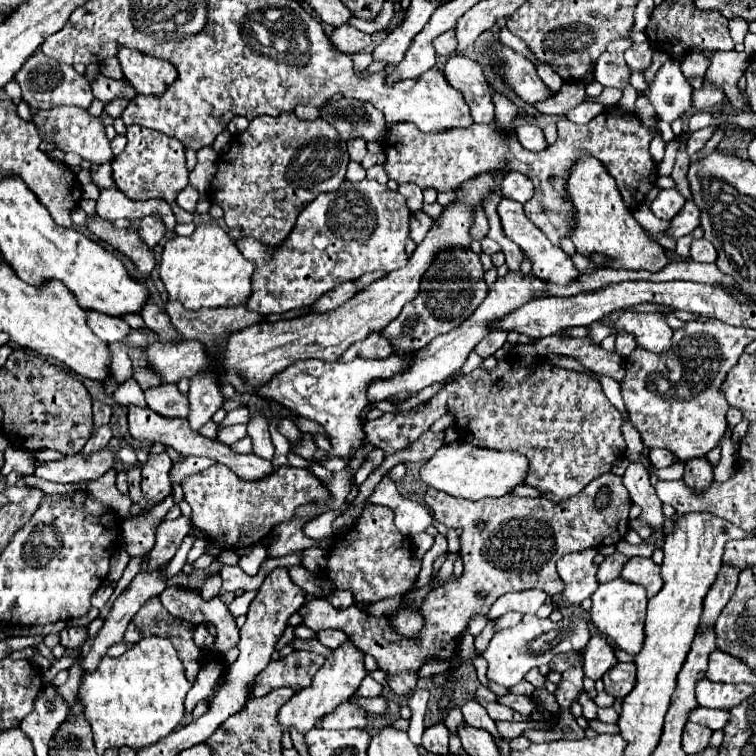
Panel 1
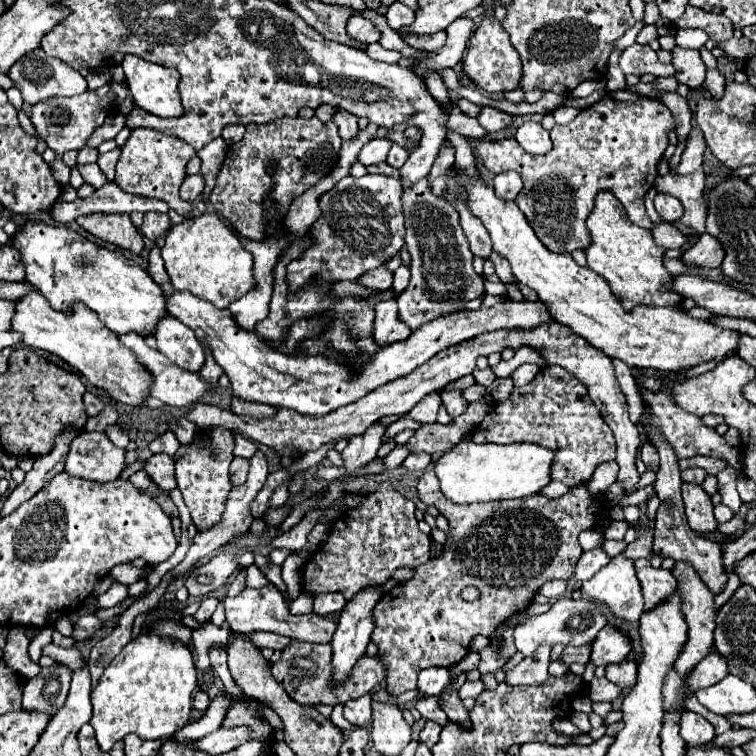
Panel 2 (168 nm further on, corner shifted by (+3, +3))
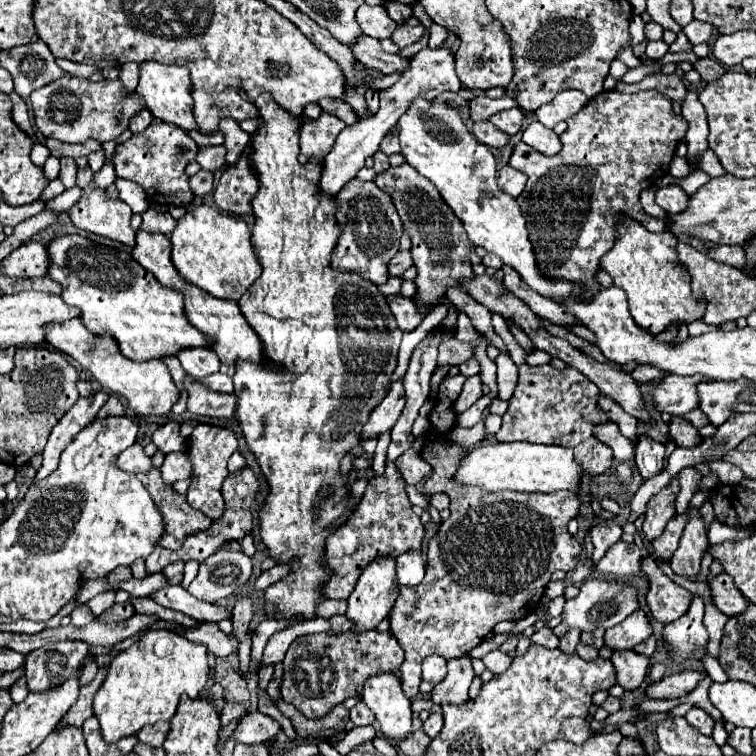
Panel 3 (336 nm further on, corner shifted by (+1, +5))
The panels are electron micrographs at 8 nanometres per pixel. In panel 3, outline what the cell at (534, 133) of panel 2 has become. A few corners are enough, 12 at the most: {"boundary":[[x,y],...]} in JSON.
{"boundary":[[536,120],[522,140],[540,154],[554,156],[562,148],[554,130]]}

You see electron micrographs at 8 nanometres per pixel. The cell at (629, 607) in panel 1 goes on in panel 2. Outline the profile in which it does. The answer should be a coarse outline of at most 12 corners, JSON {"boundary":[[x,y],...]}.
{"boundary":[[622,554],[586,580],[586,598],[638,622],[644,598],[634,560]]}

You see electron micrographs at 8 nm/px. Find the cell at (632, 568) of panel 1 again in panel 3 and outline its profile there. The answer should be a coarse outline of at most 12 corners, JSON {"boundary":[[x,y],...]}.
{"boundary":[[652,556],[642,560],[646,602],[662,624],[688,610],[692,594]]}

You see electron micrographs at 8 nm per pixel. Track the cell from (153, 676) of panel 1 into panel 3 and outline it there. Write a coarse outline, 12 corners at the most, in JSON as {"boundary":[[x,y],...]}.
{"boundary":[[172,630],[122,650],[94,696],[108,744],[170,722],[208,680]]}

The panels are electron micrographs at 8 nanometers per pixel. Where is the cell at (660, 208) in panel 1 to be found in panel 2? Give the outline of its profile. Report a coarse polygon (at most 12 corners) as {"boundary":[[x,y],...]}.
{"boundary":[[656,194],[654,206],[666,220],[678,220],[684,206],[670,194]]}

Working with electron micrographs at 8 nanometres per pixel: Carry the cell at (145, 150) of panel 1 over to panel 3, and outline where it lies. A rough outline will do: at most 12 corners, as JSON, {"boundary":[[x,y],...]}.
{"boundary":[[154,122],[116,146],[118,178],[154,204],[190,206],[198,144]]}

